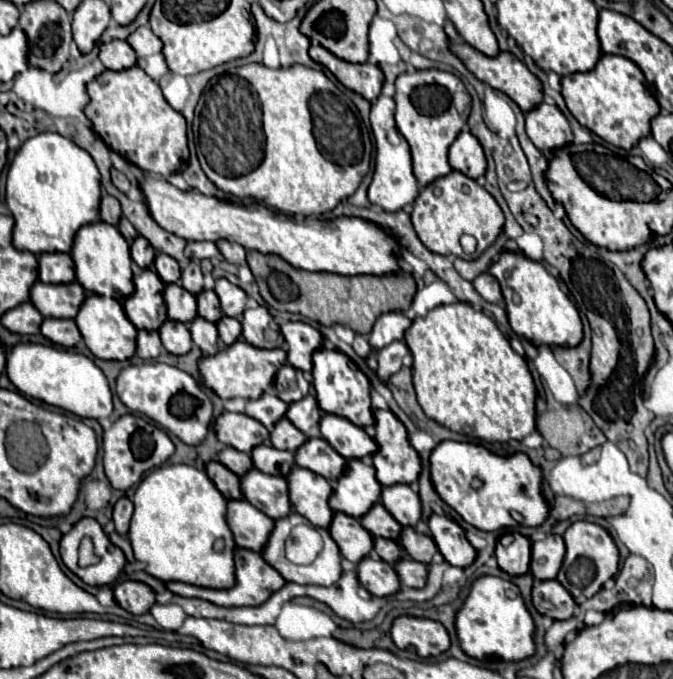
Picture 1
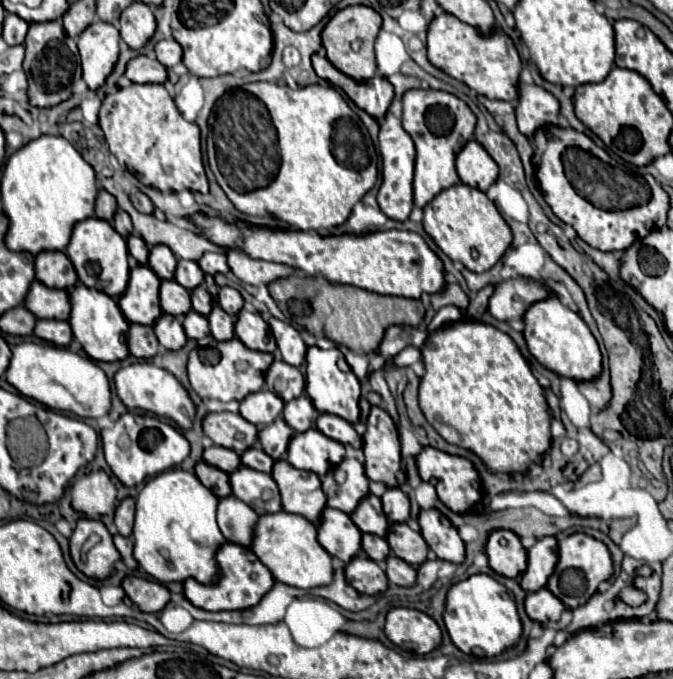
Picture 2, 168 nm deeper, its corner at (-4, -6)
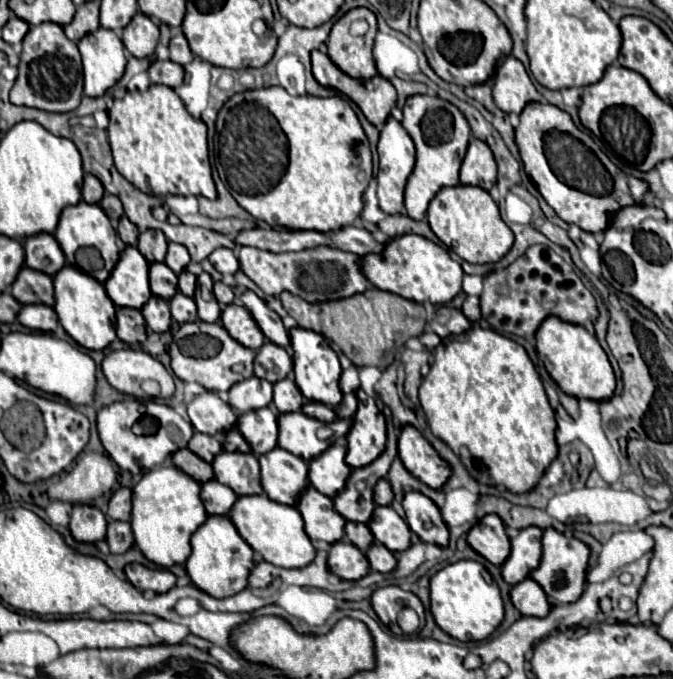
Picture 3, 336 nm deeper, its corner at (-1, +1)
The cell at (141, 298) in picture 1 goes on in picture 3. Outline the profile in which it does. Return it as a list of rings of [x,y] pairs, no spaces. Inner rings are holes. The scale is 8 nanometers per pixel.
[[[126,246],[120,252],[114,270],[110,272],[104,288],[116,306],[142,308],[152,296],[148,286],[148,262],[136,246]]]

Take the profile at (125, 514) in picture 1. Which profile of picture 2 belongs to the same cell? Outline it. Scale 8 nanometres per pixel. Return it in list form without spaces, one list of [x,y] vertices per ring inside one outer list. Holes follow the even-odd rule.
[[[127,497],[121,501],[121,505],[115,511],[115,525],[123,537],[131,537],[133,517],[135,517],[135,501],[131,497]]]

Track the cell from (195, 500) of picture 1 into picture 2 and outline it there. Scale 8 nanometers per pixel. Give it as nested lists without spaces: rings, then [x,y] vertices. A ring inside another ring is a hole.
[[[169,469],[151,477],[137,495],[137,511],[132,533],[133,557],[137,559],[137,563],[159,583],[183,583],[185,579],[195,579],[203,585],[215,583],[219,579],[219,565],[215,555],[221,545],[225,545],[225,537],[221,535],[221,529],[215,519],[217,505],[219,499],[197,479],[195,473],[183,469]]]

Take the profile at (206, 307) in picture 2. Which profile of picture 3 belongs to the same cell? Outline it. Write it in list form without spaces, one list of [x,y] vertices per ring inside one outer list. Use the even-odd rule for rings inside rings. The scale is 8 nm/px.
[[[188,270],[180,272],[178,274],[178,290],[186,296],[192,296],[194,294],[194,288],[196,288],[196,276],[190,274]]]

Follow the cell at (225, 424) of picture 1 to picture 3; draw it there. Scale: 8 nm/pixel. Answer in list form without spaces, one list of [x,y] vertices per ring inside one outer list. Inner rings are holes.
[[[202,392],[188,404],[188,418],[194,430],[202,434],[218,434],[236,426],[236,414],[232,408],[218,398],[216,392]]]

